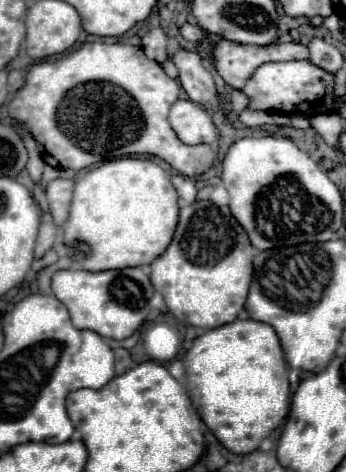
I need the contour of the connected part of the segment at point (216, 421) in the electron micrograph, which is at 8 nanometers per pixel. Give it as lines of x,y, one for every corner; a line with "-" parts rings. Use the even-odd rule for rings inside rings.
236,319
210,329
194,339
182,363
186,367
186,387
192,405
228,451
252,453
260,447
262,439
284,423
290,407
288,365
278,335
270,325

